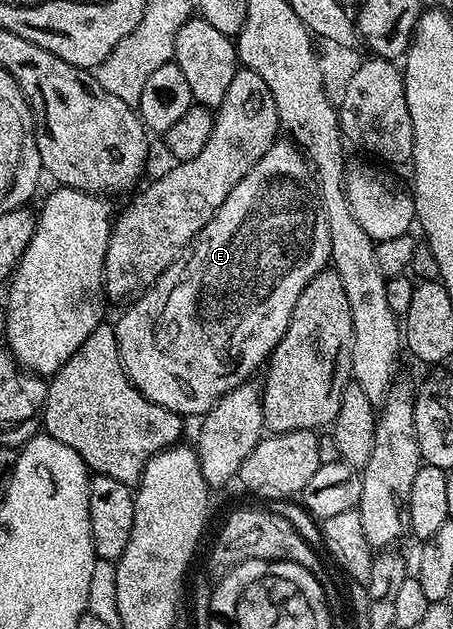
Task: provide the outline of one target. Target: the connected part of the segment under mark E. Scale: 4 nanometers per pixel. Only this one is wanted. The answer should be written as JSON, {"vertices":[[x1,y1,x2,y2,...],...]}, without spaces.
{"vertices":[[285,138,278,139,276,144,269,147,267,154,263,154,263,158,259,158,259,162,255,162,255,166,251,166,251,170,247,170,243,178,239,178,239,186,235,186,235,190,227,194,223,206,215,210,207,226,203,226,203,230,181,252,181,256,175,258,175,262,171,262,171,266,163,270,160,278,147,291,136,297,124,309,126,312,115,320,119,358,123,362,129,381,148,400,177,413,182,418,204,416,219,402,223,394,227,394,235,386,246,383,252,377,249,375,268,361,291,322,291,310,295,310,295,302,299,302,299,294,303,294,303,288,307,286,307,282,311,282,311,278,315,278,315,274,326,271,330,267,332,258,331,234,327,228,327,218,321,209,321,198,317,195,317,186,309,161,305,159,296,144]]}

